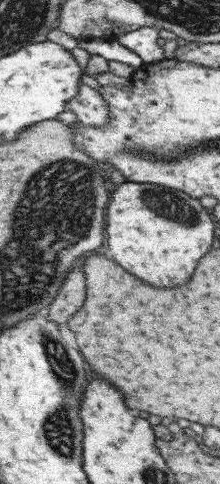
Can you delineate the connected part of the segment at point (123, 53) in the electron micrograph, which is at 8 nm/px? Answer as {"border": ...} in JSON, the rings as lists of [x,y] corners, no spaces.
{"border":[[[87,38],[79,40],[77,47],[85,49],[89,55],[98,54],[108,61],[121,61],[135,69],[142,67],[144,58],[140,54],[124,47],[118,39]]]}

